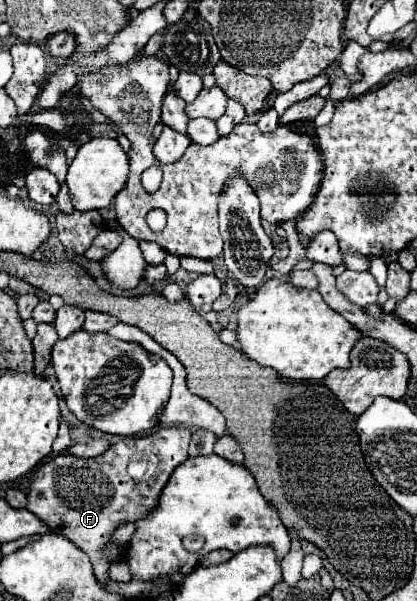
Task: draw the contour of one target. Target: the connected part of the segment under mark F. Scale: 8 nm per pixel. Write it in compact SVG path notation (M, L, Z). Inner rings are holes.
M162 428L150 436L126 436L94 458L78 458L72 454L54 456L36 470L26 510L36 514L52 532L78 544L88 554L96 578L108 580L106 570L110 564L100 556L100 548L110 542L110 534L118 524L134 522L156 506L170 474L188 458L190 434L188 428ZM136 456L138 462L144 462L144 476L138 480L128 474L128 464Z

